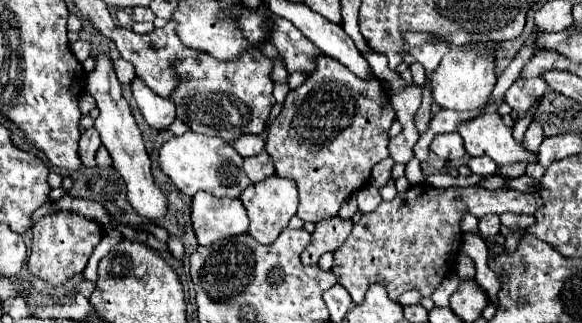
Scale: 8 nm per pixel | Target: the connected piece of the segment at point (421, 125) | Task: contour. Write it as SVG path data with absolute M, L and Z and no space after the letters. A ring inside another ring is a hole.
M424 83L424 85L422 86L422 90L423 99L421 107L419 107L414 118L414 123L419 134L422 134L423 132L426 131L429 122L432 118L432 113L430 109L433 103L433 98L432 95L429 95L429 85L427 85L427 83Z

